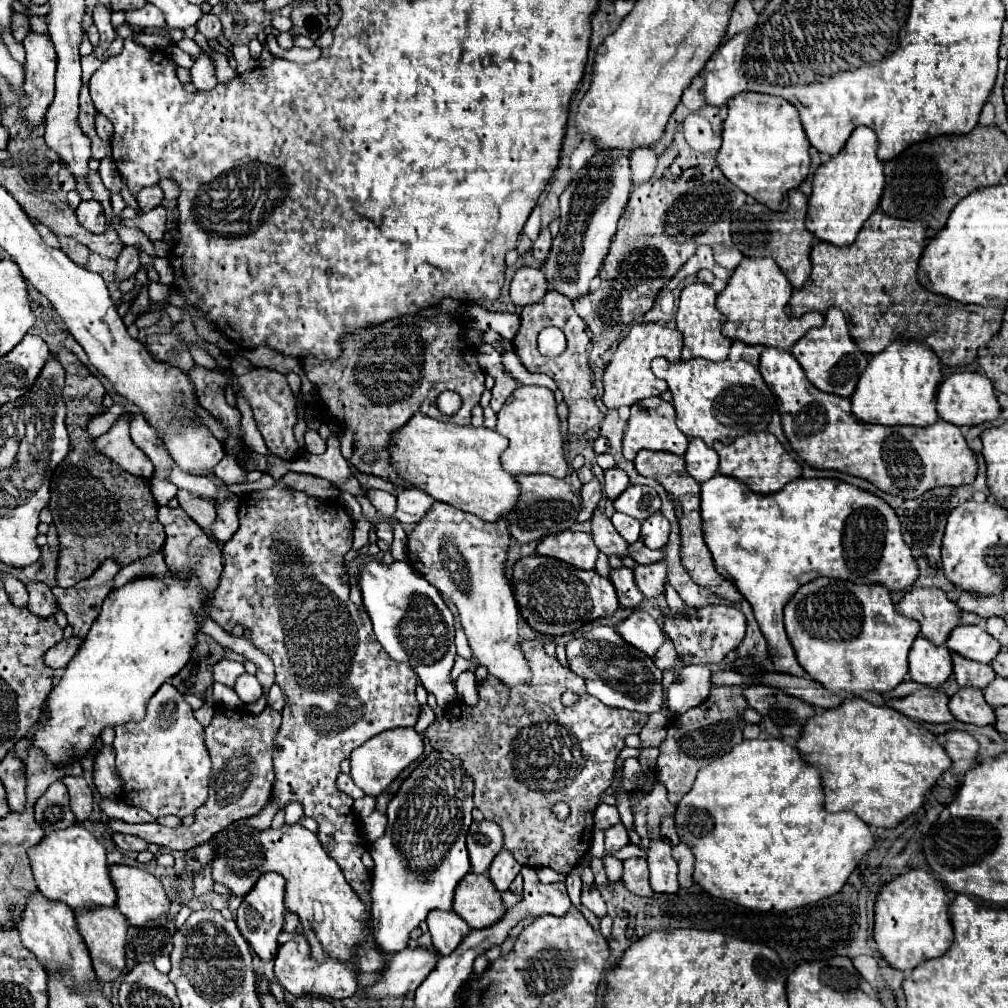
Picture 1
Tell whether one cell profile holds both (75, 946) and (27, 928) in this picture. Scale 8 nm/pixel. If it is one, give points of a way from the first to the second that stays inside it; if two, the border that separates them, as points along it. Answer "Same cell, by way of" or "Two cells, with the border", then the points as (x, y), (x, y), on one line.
Same cell, by way of (52, 933)

